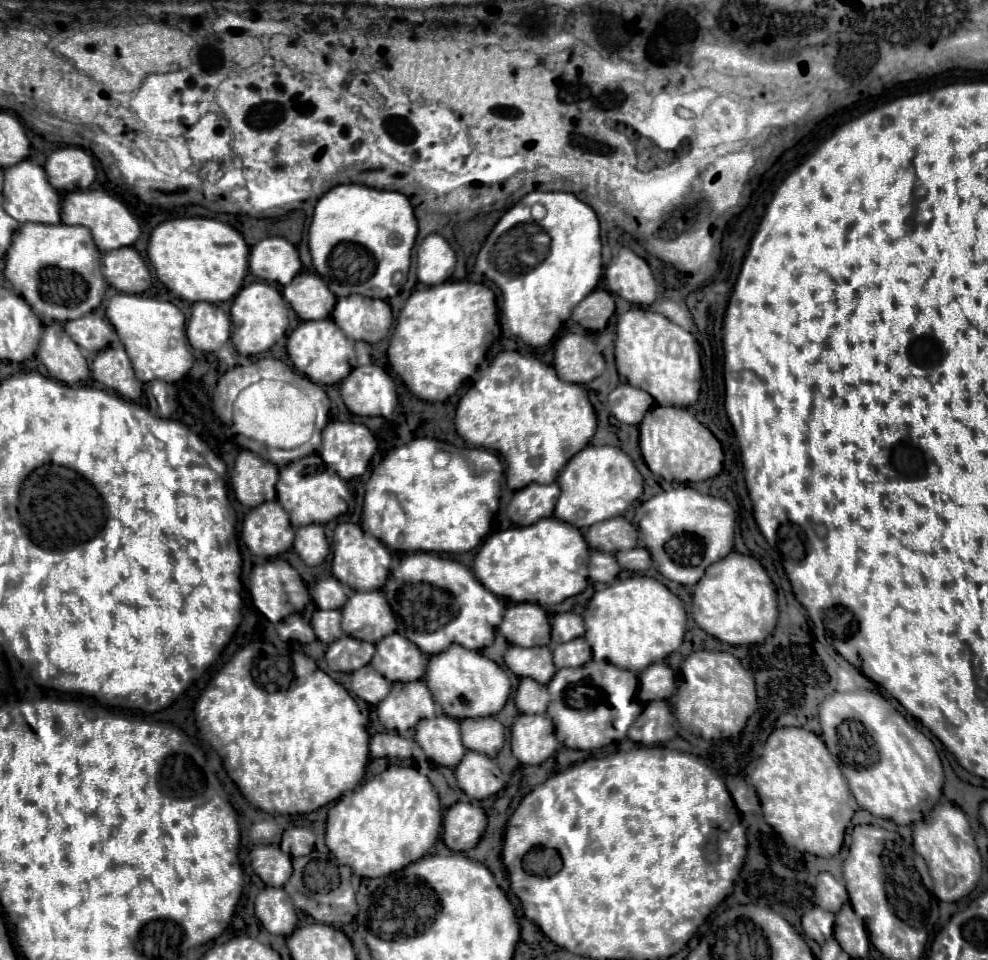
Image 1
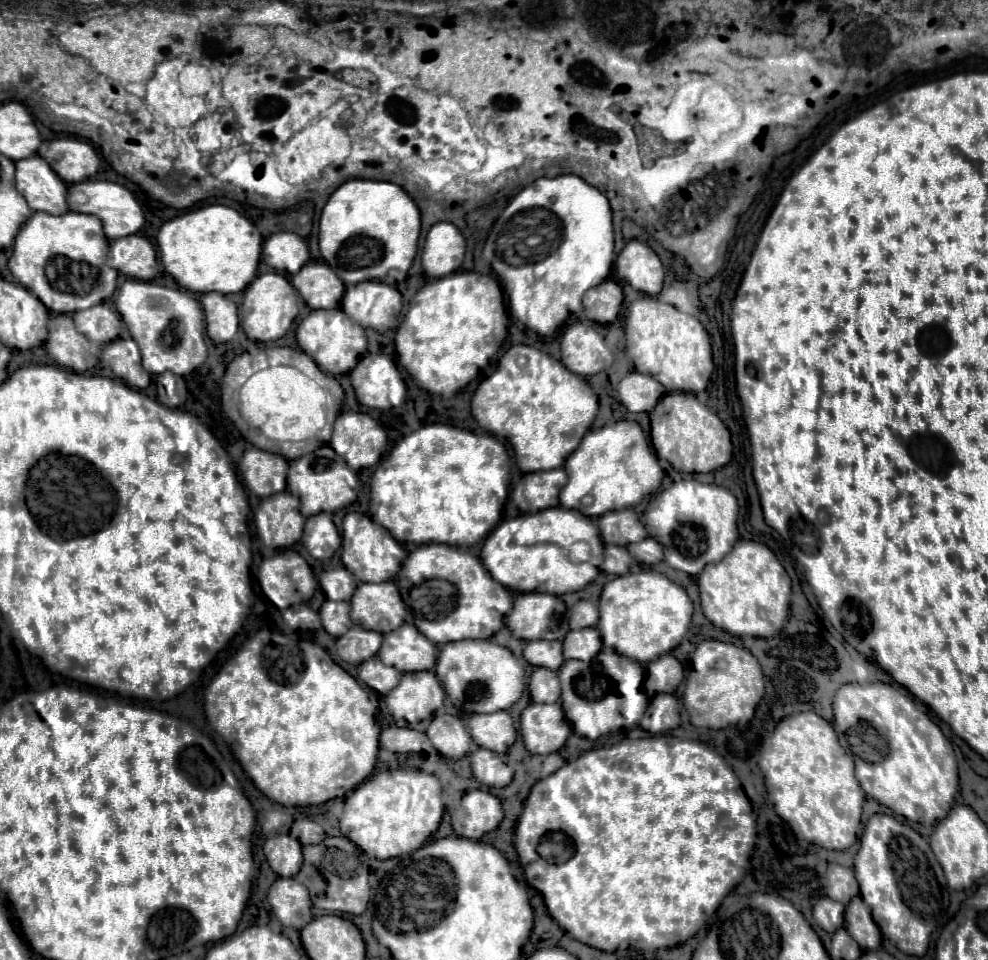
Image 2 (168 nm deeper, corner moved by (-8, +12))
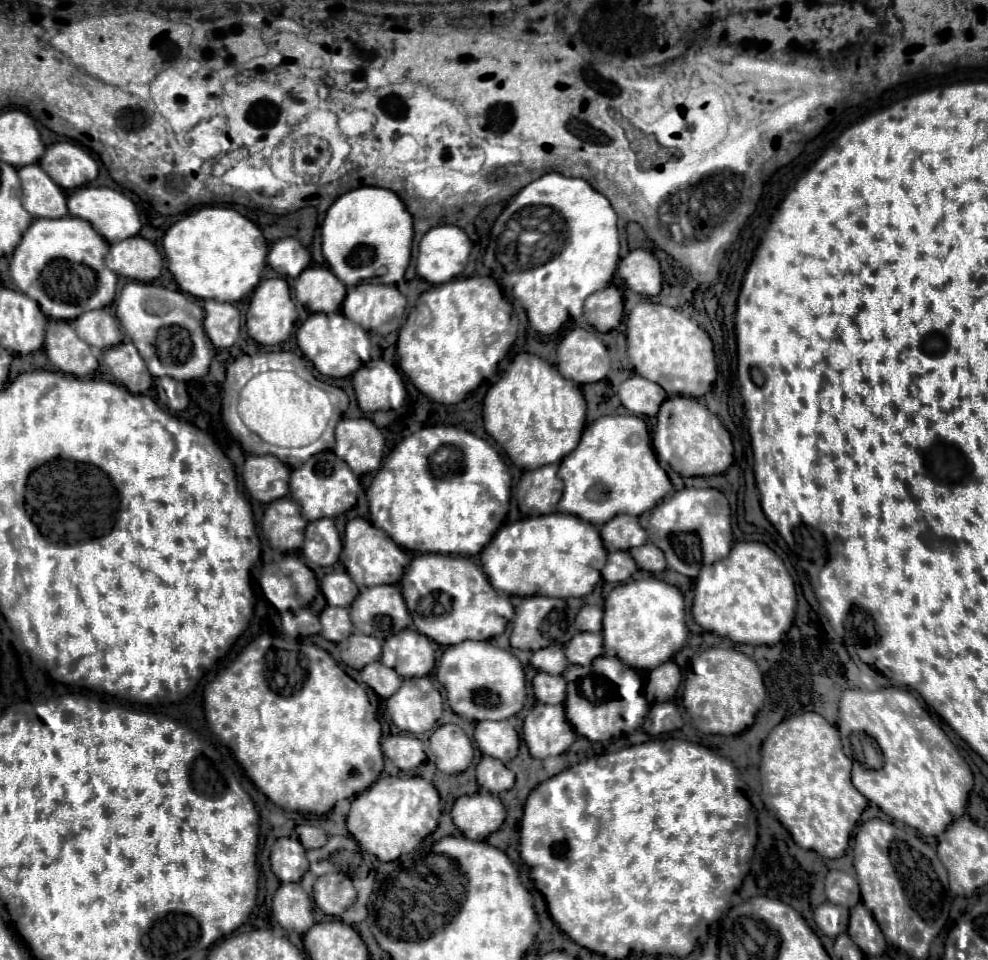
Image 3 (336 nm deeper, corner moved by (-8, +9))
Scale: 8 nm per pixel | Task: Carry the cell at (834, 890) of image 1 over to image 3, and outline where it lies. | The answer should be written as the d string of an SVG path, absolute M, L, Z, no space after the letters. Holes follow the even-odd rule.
M830 871L826 875L826 897L830 903L836 903L848 909L854 907L860 901L856 879L844 871Z

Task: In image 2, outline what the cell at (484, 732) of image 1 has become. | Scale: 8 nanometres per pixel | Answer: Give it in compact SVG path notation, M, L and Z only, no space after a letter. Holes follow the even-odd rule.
M506 710L492 714L470 714L468 730L478 746L494 752L506 752L516 740L514 722Z

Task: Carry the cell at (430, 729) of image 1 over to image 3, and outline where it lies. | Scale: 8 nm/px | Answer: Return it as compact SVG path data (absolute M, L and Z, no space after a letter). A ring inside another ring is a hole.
M442 725L430 737L434 763L442 773L458 775L472 763L472 743L458 725Z

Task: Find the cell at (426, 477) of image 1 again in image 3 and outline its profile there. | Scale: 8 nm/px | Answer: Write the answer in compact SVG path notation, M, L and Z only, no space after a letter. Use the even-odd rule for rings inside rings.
M434 425L426 426L412 433L410 437L406 437L398 443L390 452L388 457L384 459L382 467L378 469L376 477L372 479L372 485L368 489L369 503L369 519L378 527L384 529L396 545L400 545L406 551L412 551L415 555L420 553L446 553L446 555L462 555L462 557L474 557L478 555L494 537L494 533L498 531L498 527L504 523L504 517L510 509L510 495L512 495L512 477L510 471L504 463L504 459L500 457L500 453L484 439L480 439L474 433L468 433L466 429L462 429L452 425Z

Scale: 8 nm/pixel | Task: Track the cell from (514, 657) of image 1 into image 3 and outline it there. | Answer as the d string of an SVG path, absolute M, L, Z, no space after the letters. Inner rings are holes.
M554 645L554 647L544 647L544 649L534 651L530 663L532 663L536 669L546 671L546 673L550 673L550 675L562 675L564 669L568 667L564 649L558 647L558 645Z

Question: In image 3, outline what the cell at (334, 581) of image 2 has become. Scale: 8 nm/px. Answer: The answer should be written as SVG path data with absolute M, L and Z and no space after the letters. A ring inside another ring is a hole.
M344 571L324 575L320 581L320 587L322 587L322 593L324 593L328 605L336 605L336 607L350 607L350 603L358 595L356 583Z

